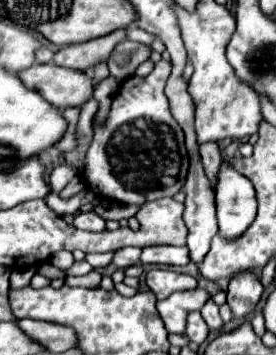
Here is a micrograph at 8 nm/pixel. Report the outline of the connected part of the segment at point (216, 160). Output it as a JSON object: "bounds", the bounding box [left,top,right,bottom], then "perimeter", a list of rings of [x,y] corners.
{"bounds":[199,142,221,184],"perimeter":[[[203,142],[203,144],[199,146],[199,150],[201,150],[203,164],[205,164],[205,172],[209,172],[211,184],[215,184],[217,168],[221,166],[221,152],[219,152],[219,146],[217,146],[217,142]]]}

